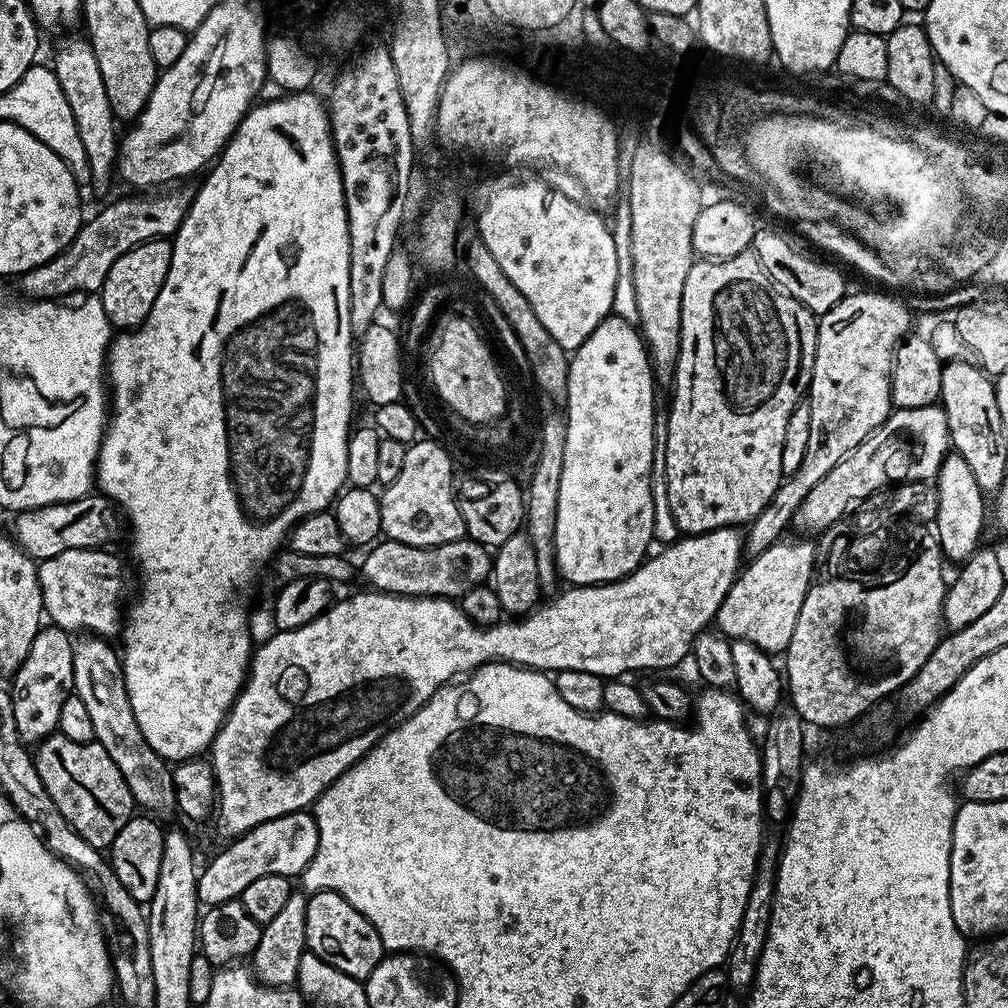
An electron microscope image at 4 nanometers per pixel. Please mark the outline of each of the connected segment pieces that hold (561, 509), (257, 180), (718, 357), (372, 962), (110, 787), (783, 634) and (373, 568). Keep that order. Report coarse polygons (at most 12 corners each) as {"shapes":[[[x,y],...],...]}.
{"shapes":[[[631,320],[568,362],[556,571],[654,544],[658,385]],[[315,91],[248,109],[98,488],[166,762],[248,679],[244,591],[345,487],[350,230]],[[756,255],[700,258],[663,429],[684,534],[785,479],[818,318]],[[337,892],[308,896],[307,951],[361,982],[386,955]],[[59,730],[34,748],[38,778],[90,846],[134,815],[122,770]],[[811,539],[743,565],[714,621],[721,636],[787,653],[814,583]],[[387,538],[358,576],[389,596],[459,598],[489,579],[467,538],[419,548]]]}

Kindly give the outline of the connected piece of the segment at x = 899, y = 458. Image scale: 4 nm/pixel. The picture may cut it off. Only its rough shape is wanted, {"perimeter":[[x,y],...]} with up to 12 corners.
{"perimeter":[[943,407],[896,408],[846,454],[791,527],[827,533],[875,492],[935,481]]}

